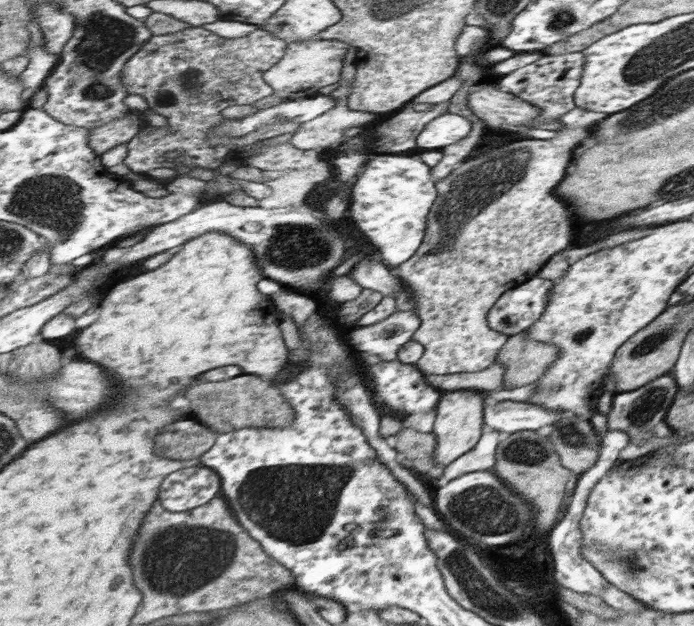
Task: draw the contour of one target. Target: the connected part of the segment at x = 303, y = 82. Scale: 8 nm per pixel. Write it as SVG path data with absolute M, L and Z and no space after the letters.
M337 38L292 41L292 43L288 44L288 52L270 70L265 79L274 87L275 94L282 98L298 98L302 95L316 96L324 86L336 84L340 80L338 76L342 72L346 54L348 54L348 44Z

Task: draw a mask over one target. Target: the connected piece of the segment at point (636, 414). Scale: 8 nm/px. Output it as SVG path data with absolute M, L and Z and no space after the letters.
M671 371L650 381L648 385L641 386L640 389L614 394L611 402L612 408L606 414L607 428L626 432L630 436L632 444L642 444L642 442L652 440L656 436L654 428L667 416L678 391L676 379L672 376Z

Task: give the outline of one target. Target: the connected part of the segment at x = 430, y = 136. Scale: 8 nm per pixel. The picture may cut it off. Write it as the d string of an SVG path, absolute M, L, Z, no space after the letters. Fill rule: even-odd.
M444 112L444 116L438 116L438 118L433 118L426 124L422 129L422 132L416 138L416 144L424 150L440 150L440 148L446 148L462 138L466 138L471 131L473 122L466 119L458 114L453 114L450 112Z

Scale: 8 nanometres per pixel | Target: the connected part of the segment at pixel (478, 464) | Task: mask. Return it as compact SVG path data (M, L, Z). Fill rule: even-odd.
M489 429L486 434L482 434L481 441L478 442L474 449L456 461L448 464L441 472L436 474L438 488L446 486L454 478L476 471L488 471L494 468L496 463L496 449L500 441L505 437L505 434L500 431Z

